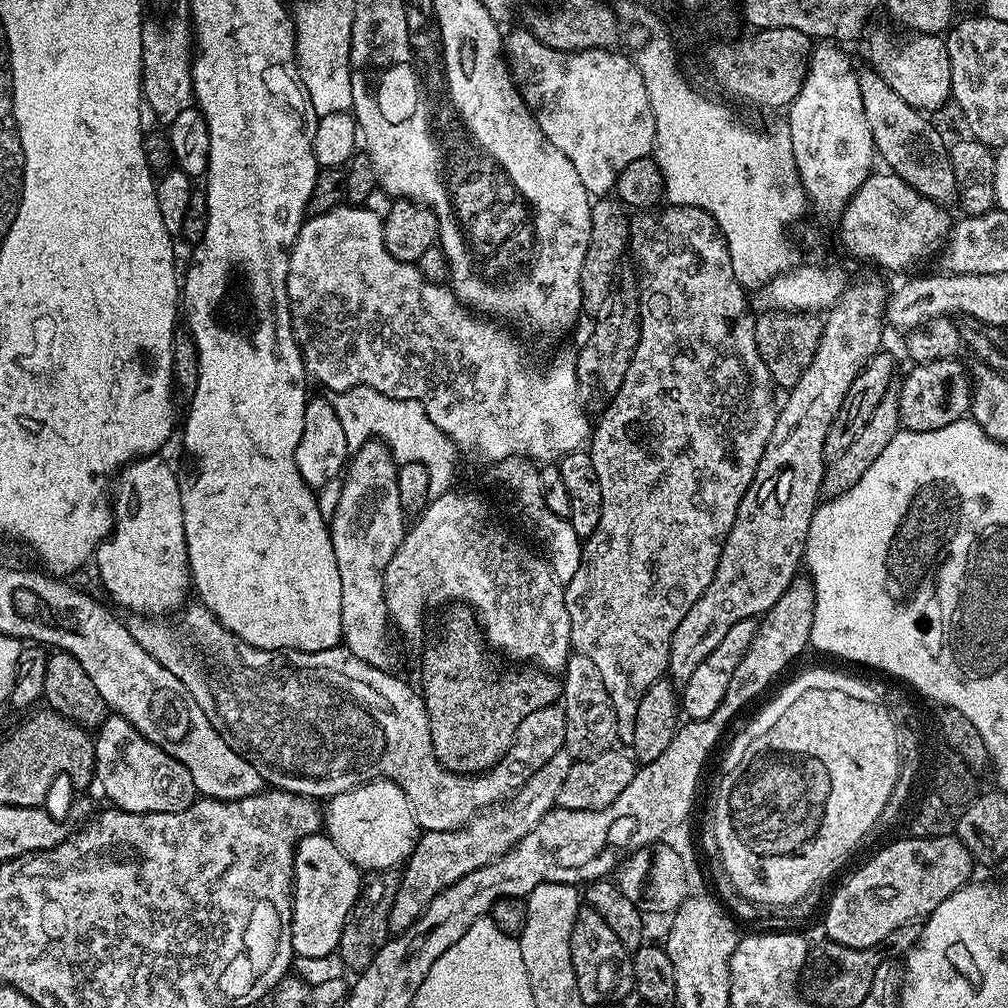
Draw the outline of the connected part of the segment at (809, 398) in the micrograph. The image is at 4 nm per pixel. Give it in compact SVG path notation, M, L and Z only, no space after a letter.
M876 280L849 283L840 299L827 309L814 362L806 366L802 378L787 393L788 401L777 411L774 434L770 434L756 477L738 506L734 526L718 558L718 570L672 635L667 673L677 687L683 688L699 663L718 648L718 642L730 634L730 626L763 617L797 579L810 522L822 500L826 434L846 390L850 390L850 382L870 357L881 351L882 317L889 295L889 289Z

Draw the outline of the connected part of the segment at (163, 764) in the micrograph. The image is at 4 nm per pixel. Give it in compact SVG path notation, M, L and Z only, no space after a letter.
M109 715L94 736L94 773L111 803L123 812L181 812L198 798L194 778L182 762L145 740L126 718Z

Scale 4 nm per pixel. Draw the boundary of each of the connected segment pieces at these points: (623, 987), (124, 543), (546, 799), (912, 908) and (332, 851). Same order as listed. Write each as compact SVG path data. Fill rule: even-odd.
M581 907L576 915L571 950L578 994L585 1005L608 1004L611 1000L633 995L636 975L632 969L632 952L626 946L622 946L622 942L618 942L614 930L610 930L610 926L602 922L602 914L598 914L593 908Z
M141 456L124 465L114 488L114 527L94 557L101 582L122 607L132 614L157 618L183 609L188 592L190 596L182 480L180 484L175 470L162 457Z
M561 750L554 754L554 758L550 758L550 762L546 762L546 766L542 766L542 770L535 772L522 785L518 793L520 804L509 803L487 814L477 815L463 828L445 832L424 832L416 841L416 849L403 865L398 898L394 898L394 906L390 909L389 933L399 934L406 931L439 892L446 890L460 878L466 878L466 874L494 862L499 856L505 856L519 840L526 838L526 834L530 834L530 830L534 830L534 826L542 822L544 815L551 808L557 807L562 782L566 782L566 774L570 774L573 763L572 755Z
M955 834L929 839L896 838L893 844L886 845L873 860L866 861L856 873L847 877L848 886L840 892L832 905L828 918L829 932L852 948L874 948L883 945L888 937L893 935L891 929L896 928L896 924L907 924L917 918L928 917L946 898L950 898L950 894L969 883L971 876L968 875L971 874L972 868L974 869L972 855Z
M323 831L310 834L296 844L292 875L292 951L297 957L320 960L337 951L342 926L360 896L362 872Z

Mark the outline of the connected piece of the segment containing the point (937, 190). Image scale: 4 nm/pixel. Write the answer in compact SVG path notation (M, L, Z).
M862 71L857 75L858 90L862 96L862 110L866 114L866 122L870 122L872 142L876 145L879 159L884 159L887 167L902 182L906 182L920 196L941 206L957 199L956 179L952 170L952 158L949 145L944 145L940 132L927 120L927 115L910 107L877 72Z

